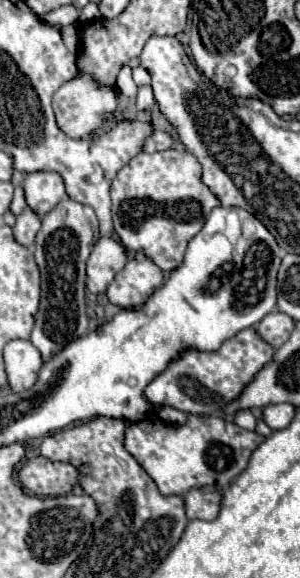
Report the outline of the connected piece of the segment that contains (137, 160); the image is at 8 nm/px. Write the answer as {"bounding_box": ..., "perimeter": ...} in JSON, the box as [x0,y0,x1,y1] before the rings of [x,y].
{"bounding_box":[111,149,219,273],"perimeter":[[[185,149],[135,155],[111,183],[113,229],[127,249],[143,251],[161,271],[169,273],[183,261],[187,243],[203,229],[205,217],[219,205],[201,185],[201,165]]]}

